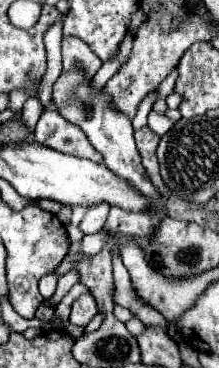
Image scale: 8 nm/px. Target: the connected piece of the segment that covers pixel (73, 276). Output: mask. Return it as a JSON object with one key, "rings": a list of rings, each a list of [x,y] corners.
{"rings":[[[67,272],[67,274],[63,274],[61,278],[59,278],[59,284],[57,284],[57,290],[55,290],[55,296],[51,298],[51,300],[47,300],[47,304],[57,304],[59,300],[61,300],[61,296],[65,296],[69,290],[71,290],[71,286],[73,284],[77,284],[79,282],[79,276],[77,276],[77,272]]]}

